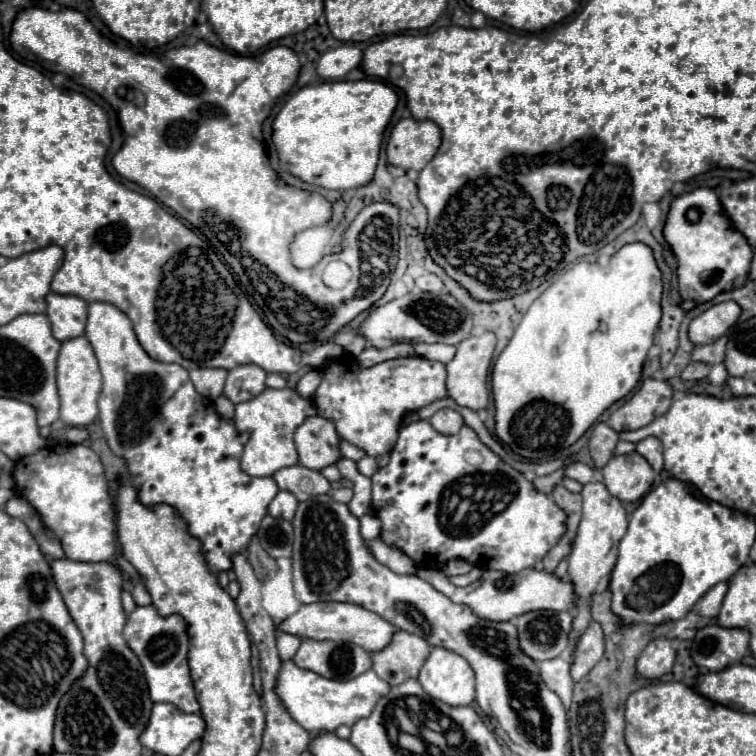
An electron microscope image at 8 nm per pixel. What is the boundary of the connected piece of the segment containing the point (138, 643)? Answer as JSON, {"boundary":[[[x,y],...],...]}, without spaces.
{"boundary":[[[152,604],[138,606],[126,620],[124,638],[128,646],[134,650],[134,654],[140,658],[152,702],[168,702],[180,708],[182,712],[200,712],[200,704],[196,700],[196,692],[188,668],[190,636],[182,616],[172,614],[164,618],[156,612]]]}

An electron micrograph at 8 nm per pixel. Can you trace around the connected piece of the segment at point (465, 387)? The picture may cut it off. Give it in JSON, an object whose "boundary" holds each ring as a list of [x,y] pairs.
{"boundary":[[[484,332],[478,336],[470,336],[464,342],[456,346],[456,356],[446,364],[448,370],[448,396],[458,404],[466,406],[470,410],[482,410],[488,406],[490,394],[488,394],[488,372],[490,372],[490,362],[494,356],[496,348],[496,336],[492,332]]]}

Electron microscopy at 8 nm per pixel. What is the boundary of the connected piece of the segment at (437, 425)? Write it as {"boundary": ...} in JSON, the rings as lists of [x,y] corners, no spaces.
{"boundary":[[[442,408],[438,410],[432,418],[430,418],[430,424],[436,432],[440,434],[446,434],[446,436],[452,436],[452,434],[458,434],[460,428],[464,426],[464,418],[452,410],[452,408]]]}

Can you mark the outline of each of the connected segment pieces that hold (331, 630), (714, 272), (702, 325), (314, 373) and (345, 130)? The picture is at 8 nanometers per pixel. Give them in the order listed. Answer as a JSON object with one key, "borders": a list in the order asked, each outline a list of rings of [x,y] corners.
{"borders":[[[[318,602],[318,604],[304,604],[294,616],[286,618],[280,626],[284,632],[296,634],[300,638],[314,638],[314,640],[344,640],[358,644],[366,652],[378,652],[388,642],[392,642],[392,634],[396,634],[396,626],[390,622],[384,622],[378,614],[372,614],[370,610],[364,610],[356,604],[342,604],[342,602]]],[[[696,188],[676,196],[666,218],[664,236],[678,256],[678,284],[684,300],[708,302],[728,290],[738,276],[746,278],[750,272],[754,248],[732,226],[712,188]]],[[[730,300],[716,304],[690,322],[688,336],[694,344],[712,344],[720,336],[724,336],[730,326],[736,324],[738,316],[740,316],[740,306],[736,306],[736,302]]],[[[318,368],[308,370],[308,372],[300,378],[300,382],[298,382],[298,386],[296,386],[296,392],[298,392],[302,398],[310,398],[310,396],[314,394],[316,386],[320,384],[320,378],[322,378],[322,376],[324,376],[324,374],[322,374],[322,370],[318,370]]],[[[380,80],[322,82],[298,90],[274,120],[274,144],[280,162],[300,180],[330,188],[354,190],[372,182],[384,130],[396,110],[398,94]]]]}

